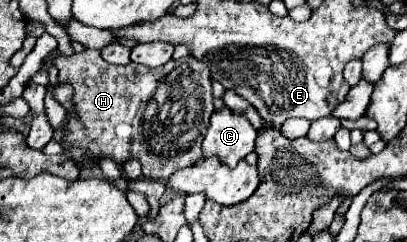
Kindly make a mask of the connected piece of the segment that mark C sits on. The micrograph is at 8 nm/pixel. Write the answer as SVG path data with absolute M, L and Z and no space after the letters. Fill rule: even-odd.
M227 106L215 110L207 134L203 138L203 158L219 156L223 164L233 168L255 148L257 130L243 114L231 112Z

